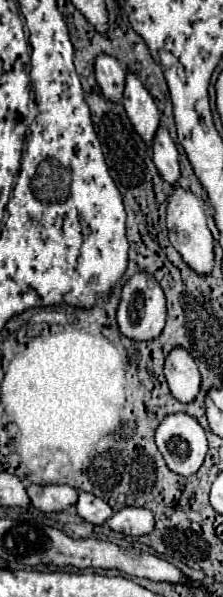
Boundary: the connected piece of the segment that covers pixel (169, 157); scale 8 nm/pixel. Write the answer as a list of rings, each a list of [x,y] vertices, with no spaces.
[[[163,126],[157,130],[155,140],[153,140],[153,162],[157,166],[159,176],[169,186],[179,182],[179,178],[181,178],[181,172],[179,172],[179,154],[177,154],[177,148],[175,148],[167,128],[163,128]]]

